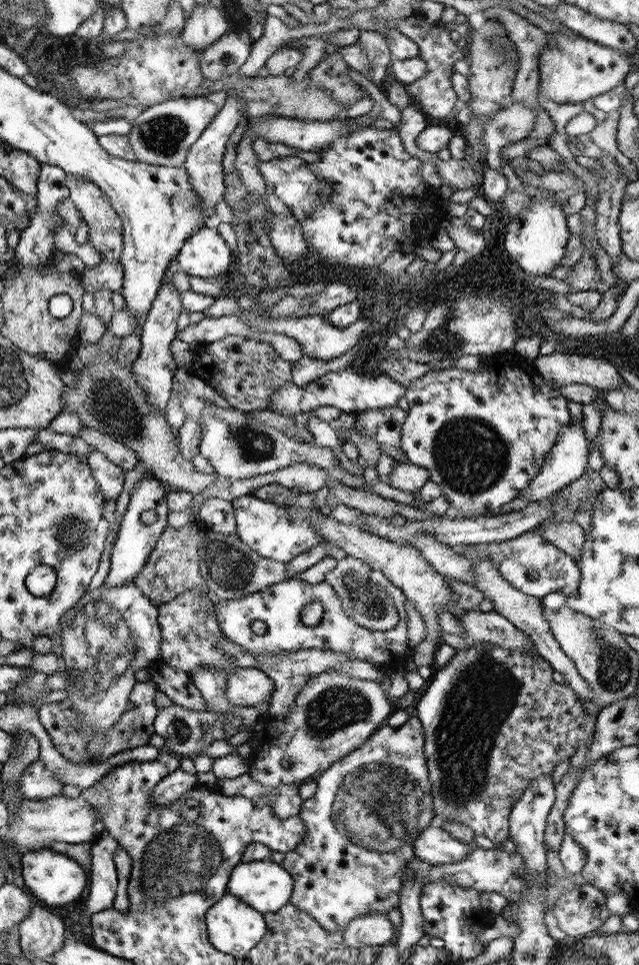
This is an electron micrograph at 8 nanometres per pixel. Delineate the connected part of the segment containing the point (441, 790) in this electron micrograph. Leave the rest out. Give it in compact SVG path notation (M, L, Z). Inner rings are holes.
M470 642L468 649L454 651L453 658L442 669L437 671L425 688L423 695L415 706L415 716L420 720L423 736L423 756L427 766L427 778L429 778L430 796L433 804L432 823L439 824L443 820L461 822L469 827L474 834L481 834L488 838L493 844L502 843L508 839L508 818L513 804L519 800L523 790L531 781L539 779L547 773L551 773L555 766L566 758L573 756L579 743L592 741L594 735L594 724L596 719L591 718L582 707L581 702L576 698L574 692L564 683L555 683L551 679L554 670L551 665L540 655L528 654L526 650L507 650L497 648L488 642Z

